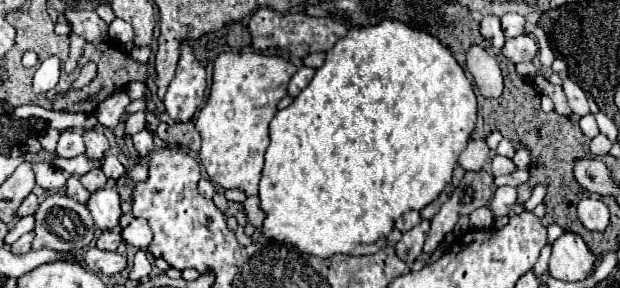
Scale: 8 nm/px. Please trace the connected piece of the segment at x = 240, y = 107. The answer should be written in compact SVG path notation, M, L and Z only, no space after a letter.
M259 52L219 54L213 68L209 100L195 120L201 134L199 158L215 186L225 190L241 188L247 196L257 194L261 166L269 146L269 122L277 112L277 102L287 94L287 82L295 72L297 68L281 56L265 56Z

